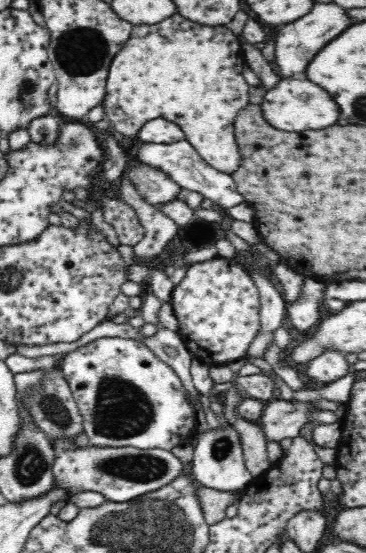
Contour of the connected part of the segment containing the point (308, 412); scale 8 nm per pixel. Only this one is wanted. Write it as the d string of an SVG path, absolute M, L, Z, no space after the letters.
M284 399L269 400L263 404L257 423L265 431L265 439L280 442L299 436L299 430L307 424L333 424L335 411L323 410L317 404Z

